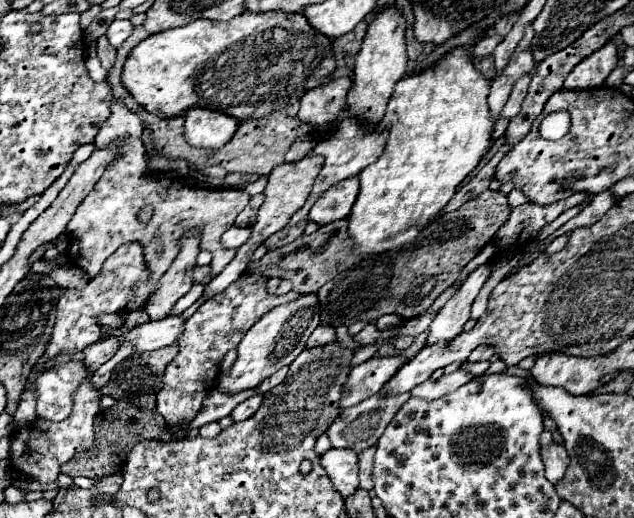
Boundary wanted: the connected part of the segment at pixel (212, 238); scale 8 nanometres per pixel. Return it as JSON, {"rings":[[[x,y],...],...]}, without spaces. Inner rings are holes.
{"rings":[[[111,104],[111,116],[101,124],[95,146],[101,148],[105,142],[119,140],[123,156],[109,164],[109,168],[103,172],[95,188],[81,200],[77,206],[73,218],[69,220],[65,232],[69,234],[69,258],[73,264],[81,266],[89,278],[93,278],[109,254],[113,254],[121,244],[129,240],[137,240],[145,246],[145,262],[149,262],[149,270],[153,270],[153,278],[145,286],[137,286],[135,302],[129,302],[129,310],[143,308],[153,294],[155,282],[165,274],[173,258],[177,256],[177,240],[181,234],[193,226],[203,228],[201,248],[209,250],[213,254],[211,262],[211,274],[217,276],[235,256],[235,250],[227,250],[221,246],[221,236],[225,230],[233,226],[233,220],[237,214],[247,206],[249,194],[245,190],[235,188],[199,188],[189,186],[183,180],[165,180],[155,178],[147,170],[147,154],[141,142],[141,118],[127,110],[125,106]],[[141,208],[153,208],[153,218],[149,224],[141,224],[137,220],[137,214]]]}

